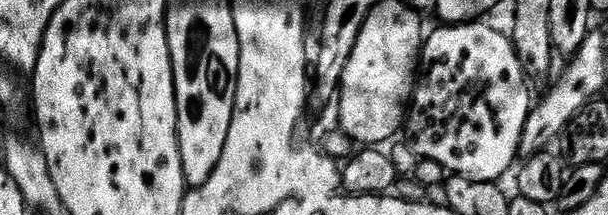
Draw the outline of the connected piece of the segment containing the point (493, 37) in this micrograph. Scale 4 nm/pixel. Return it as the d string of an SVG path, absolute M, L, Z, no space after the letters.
M483 21L439 25L432 35L430 32L426 36L421 52L421 74L409 104L411 143L415 146L416 156L440 162L451 175L502 180L502 175L519 155L519 138L523 135L527 115L533 106L533 99L519 91L522 79L525 79L524 65L506 34L503 36L501 32L486 27Z

